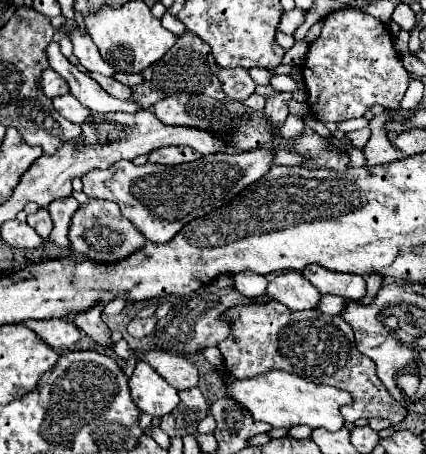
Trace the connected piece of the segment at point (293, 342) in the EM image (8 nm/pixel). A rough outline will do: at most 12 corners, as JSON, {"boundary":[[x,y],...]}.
{"boundary":[[234,306],[230,376],[286,370],[350,392],[346,422],[408,410],[340,316]]}

